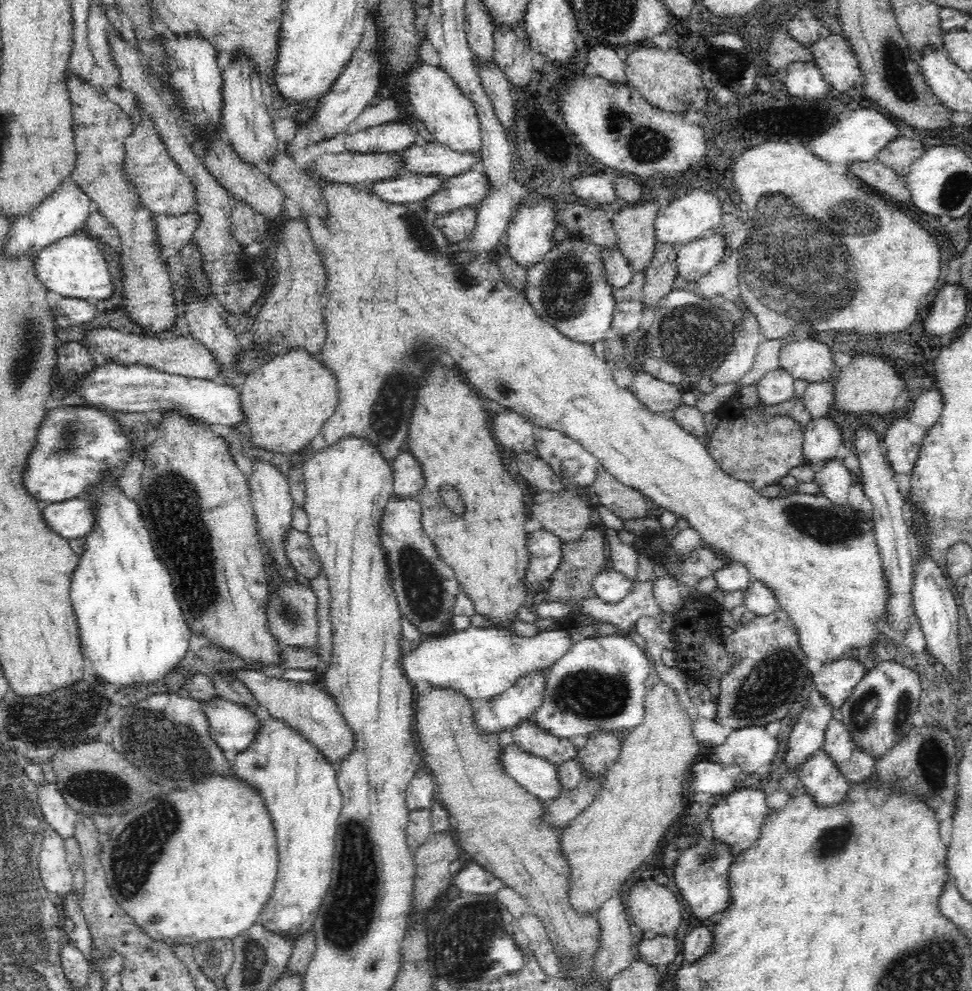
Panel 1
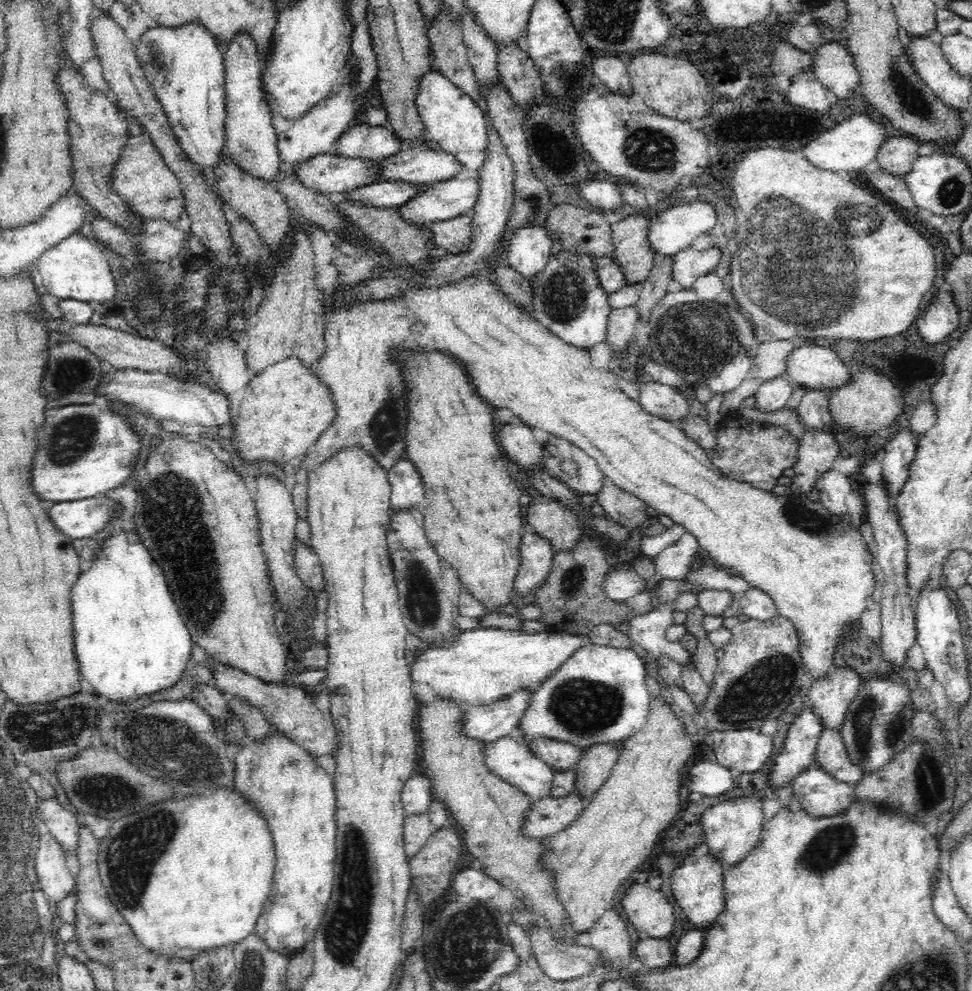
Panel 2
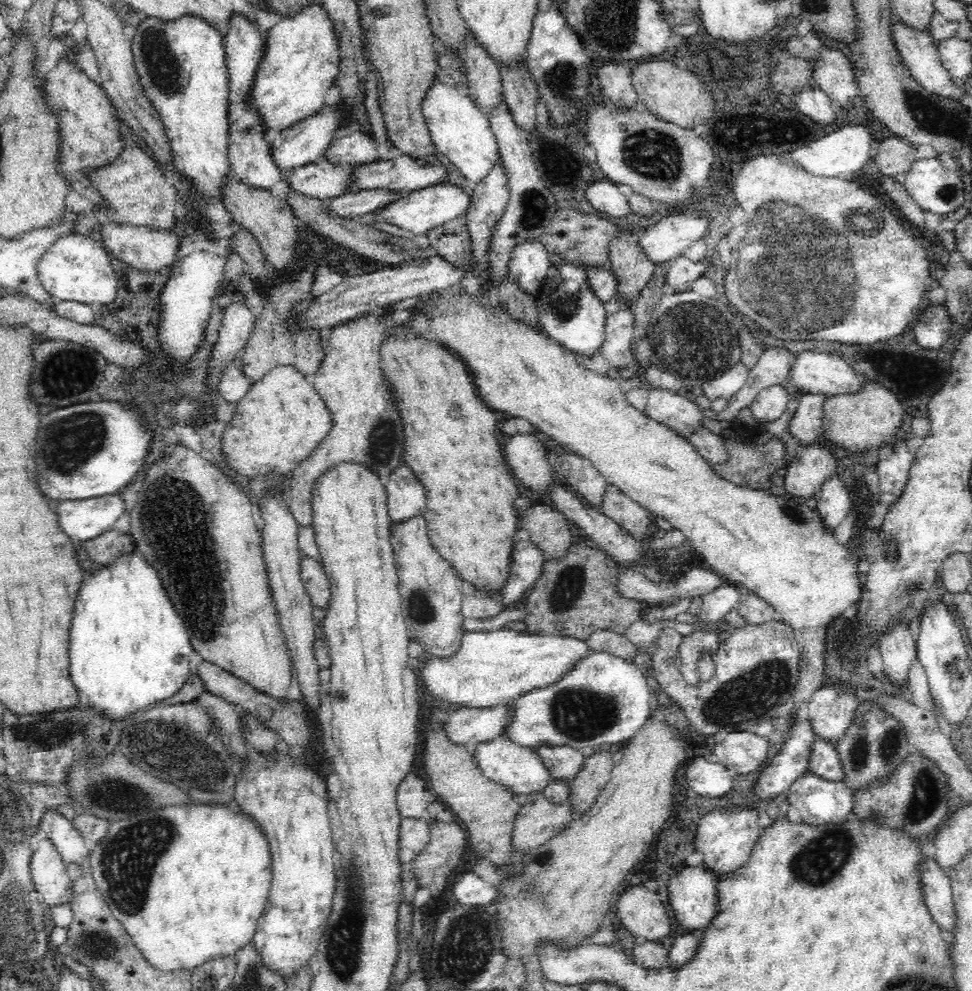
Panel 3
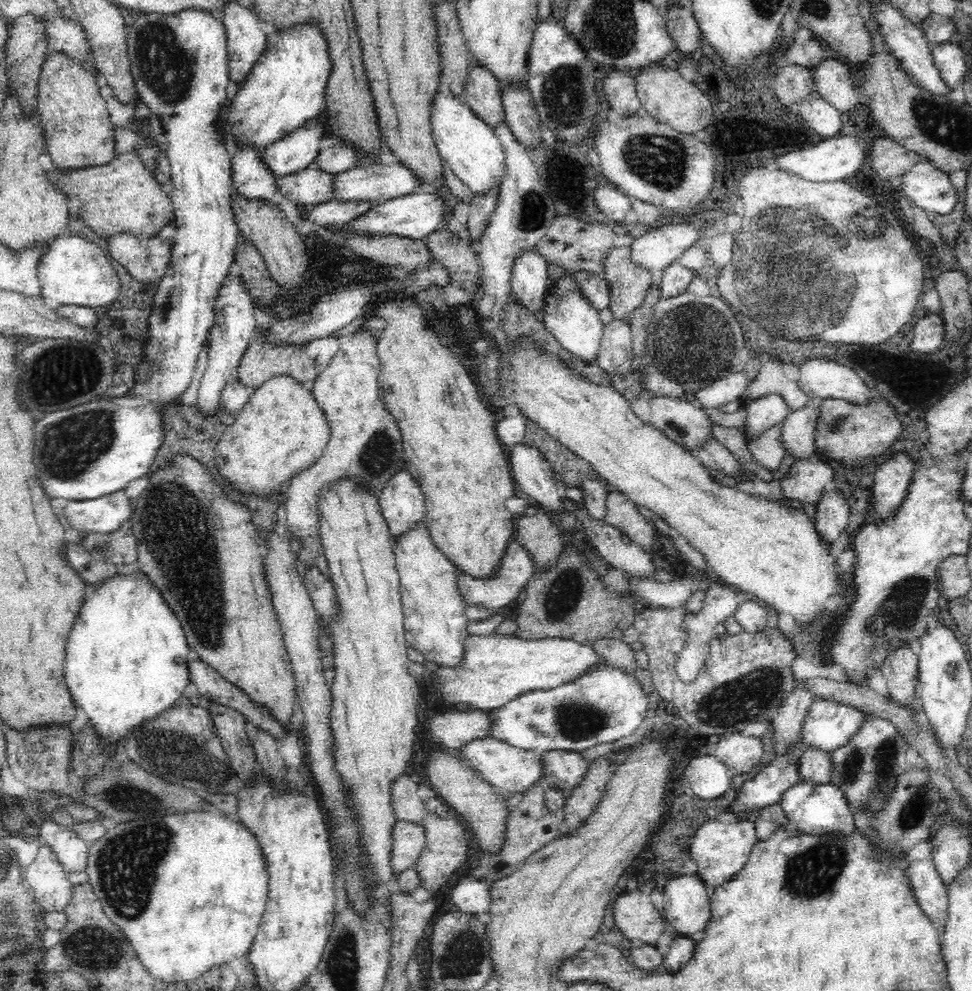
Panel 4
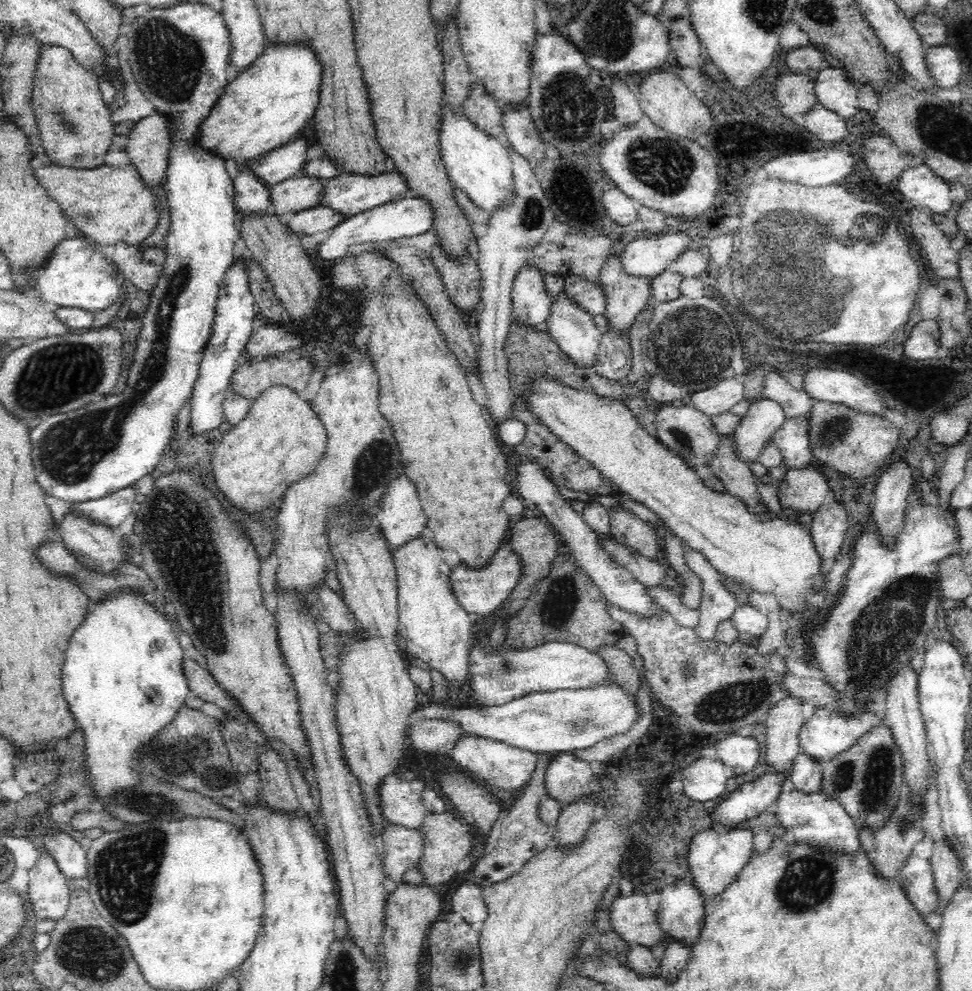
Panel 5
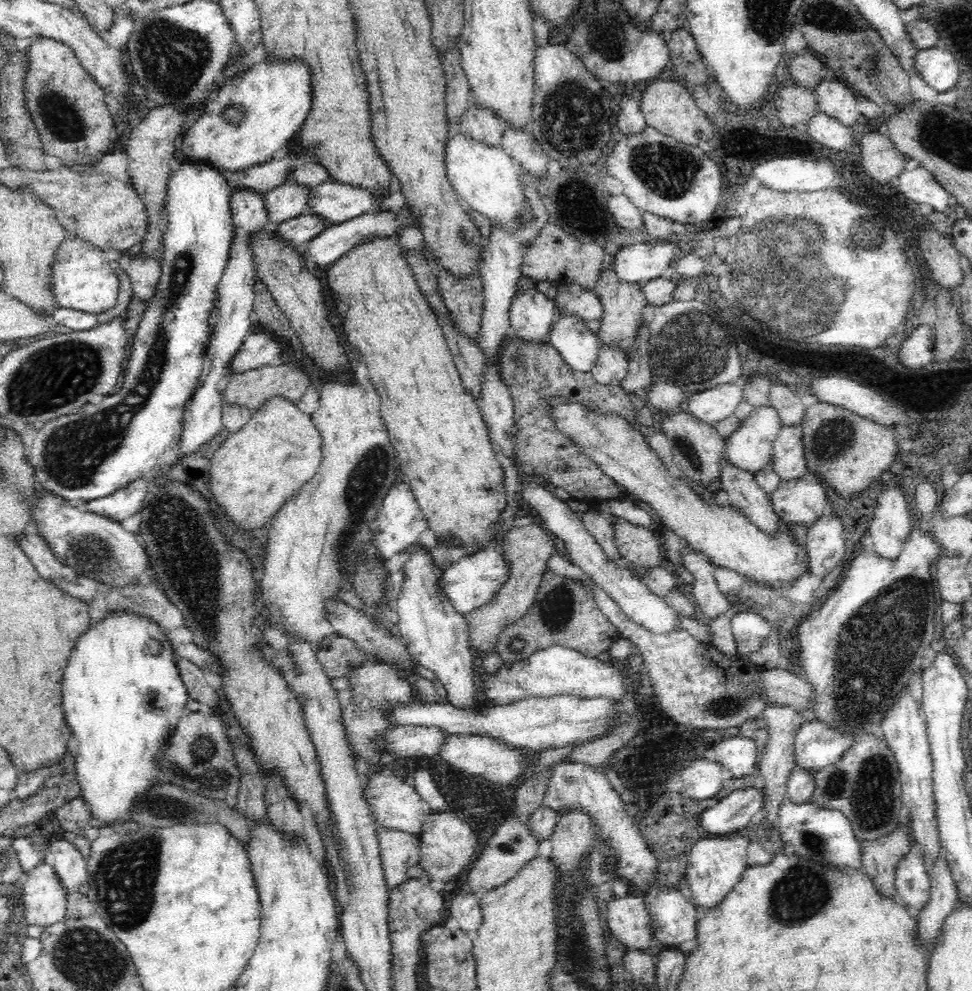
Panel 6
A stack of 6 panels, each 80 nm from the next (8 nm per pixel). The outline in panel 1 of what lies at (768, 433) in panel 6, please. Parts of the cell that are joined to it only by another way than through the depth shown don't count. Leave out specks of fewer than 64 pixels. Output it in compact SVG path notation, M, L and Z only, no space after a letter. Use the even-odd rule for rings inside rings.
M776 368L772 372L766 372L762 380L757 384L757 393L765 405L780 404L794 394L795 378L784 368Z

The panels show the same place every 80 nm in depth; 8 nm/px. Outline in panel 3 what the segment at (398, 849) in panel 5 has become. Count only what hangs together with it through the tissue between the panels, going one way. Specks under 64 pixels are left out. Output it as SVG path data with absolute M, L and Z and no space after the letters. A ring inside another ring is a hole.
M403 818L400 826L400 860L405 867L429 842L431 822L426 818Z

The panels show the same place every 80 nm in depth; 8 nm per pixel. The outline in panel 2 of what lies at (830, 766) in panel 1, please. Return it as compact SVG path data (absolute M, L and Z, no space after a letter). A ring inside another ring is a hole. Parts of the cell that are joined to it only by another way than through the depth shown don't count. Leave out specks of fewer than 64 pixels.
M812 761L793 779L792 792L813 816L844 812L855 797L854 785L837 780L819 761Z

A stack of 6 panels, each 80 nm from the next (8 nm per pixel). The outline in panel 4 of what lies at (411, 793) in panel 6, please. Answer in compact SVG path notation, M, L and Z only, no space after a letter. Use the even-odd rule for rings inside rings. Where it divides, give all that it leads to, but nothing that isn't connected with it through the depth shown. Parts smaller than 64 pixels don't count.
M408 774L396 778L396 782L393 785L393 812L395 813L397 820L420 824L428 815L427 806L428 805L425 802L422 802L422 799L418 798L418 784L410 781L410 776L408 776Z

